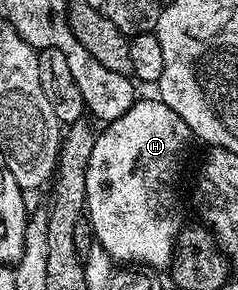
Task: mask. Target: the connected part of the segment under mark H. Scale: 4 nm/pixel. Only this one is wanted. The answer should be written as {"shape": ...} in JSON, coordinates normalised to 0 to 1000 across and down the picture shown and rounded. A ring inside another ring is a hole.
{"shape":[[[634,331],[634,338],[584,334],[555,359],[555,372],[538,372],[538,386],[521,386],[521,400],[441,424],[424,445],[408,452],[387,497],[387,538],[370,552],[370,593],[361,597],[361,738],[395,790],[408,845],[420,862],[429,848],[433,869],[454,886],[483,890],[496,910],[576,910],[584,917],[630,917],[668,938],[693,934],[731,900],[731,841],[748,831],[748,807],[773,776],[773,755],[748,741],[748,669],[731,659],[731,638],[748,628],[748,555],[765,545],[765,514],[777,510],[782,486],[803,486],[803,455],[773,428],[773,414],[756,414],[756,400],[739,400],[739,386],[723,386],[723,372],[706,372],[706,359],[689,359],[681,341],[660,331]]]}

